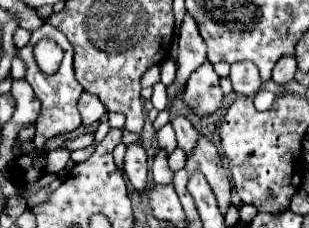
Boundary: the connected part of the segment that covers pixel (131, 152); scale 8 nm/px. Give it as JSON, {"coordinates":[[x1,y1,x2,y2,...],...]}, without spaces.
{"coordinates":[[142,144,130,146,126,150,126,158,124,158,124,172,128,176,128,180,132,182,132,186,138,192,144,192,152,180,150,176,150,168,146,162,146,152,142,148]]}

